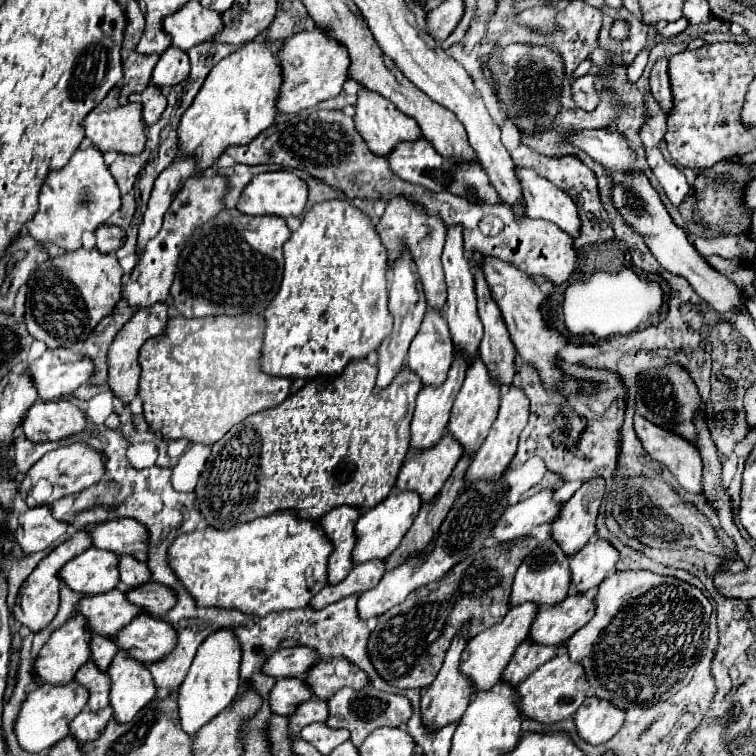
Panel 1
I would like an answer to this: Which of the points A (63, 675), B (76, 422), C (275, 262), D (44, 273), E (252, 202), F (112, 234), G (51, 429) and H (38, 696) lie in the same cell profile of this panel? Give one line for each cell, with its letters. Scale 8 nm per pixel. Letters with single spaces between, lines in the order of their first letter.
A
B G
C
D
E
F
H

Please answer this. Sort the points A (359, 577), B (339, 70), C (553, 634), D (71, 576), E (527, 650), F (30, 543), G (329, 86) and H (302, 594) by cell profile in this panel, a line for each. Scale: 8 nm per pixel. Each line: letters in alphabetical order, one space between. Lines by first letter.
A
B G
C
D
E
F
H

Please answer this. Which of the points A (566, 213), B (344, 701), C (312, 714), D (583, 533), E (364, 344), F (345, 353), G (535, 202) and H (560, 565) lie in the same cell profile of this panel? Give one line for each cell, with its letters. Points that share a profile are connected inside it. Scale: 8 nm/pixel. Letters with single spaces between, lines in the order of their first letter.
A G
B
C
D
E F
H

